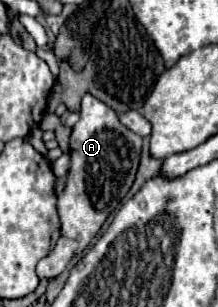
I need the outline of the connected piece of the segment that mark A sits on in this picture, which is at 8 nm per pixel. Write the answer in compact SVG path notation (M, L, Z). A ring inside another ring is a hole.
M93 95L81 101L81 119L71 131L71 169L63 193L57 197L57 213L61 219L61 237L53 251L37 263L37 275L45 279L59 277L77 253L99 233L109 213L131 189L141 153L141 137L119 123L117 113Z

